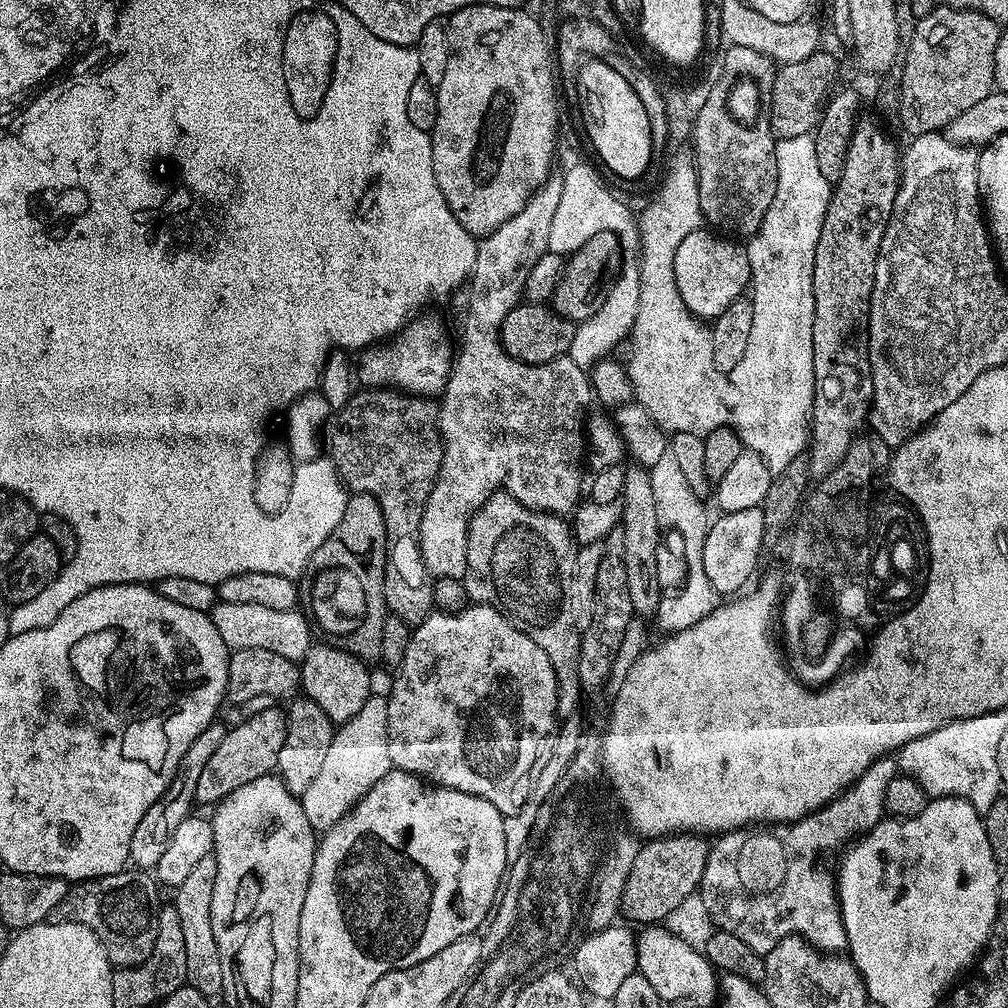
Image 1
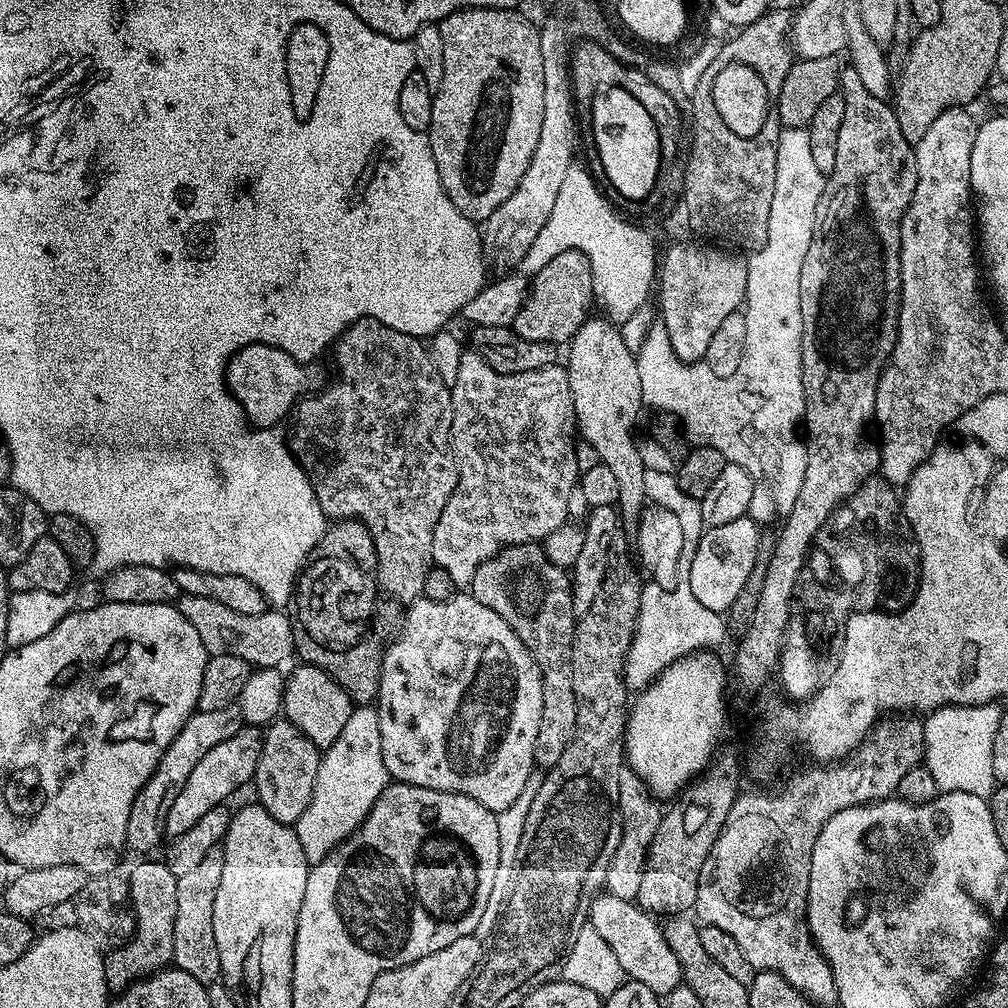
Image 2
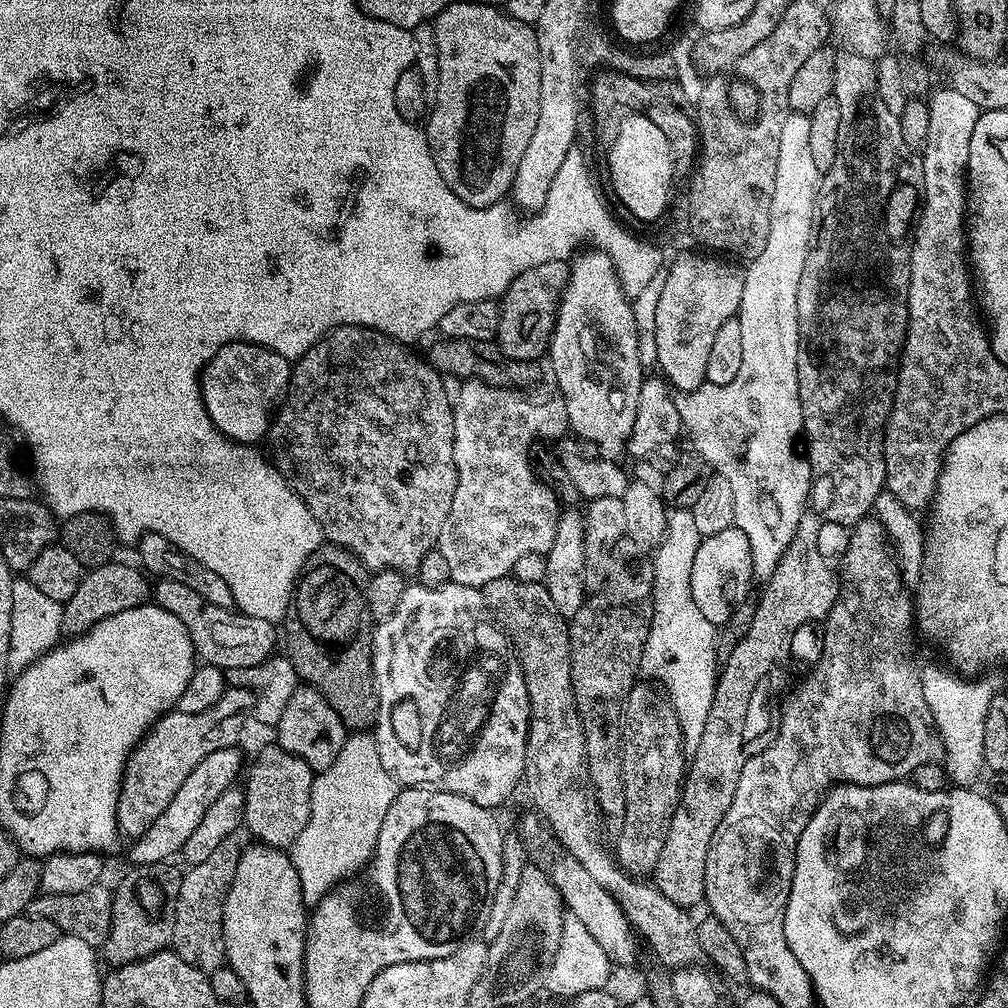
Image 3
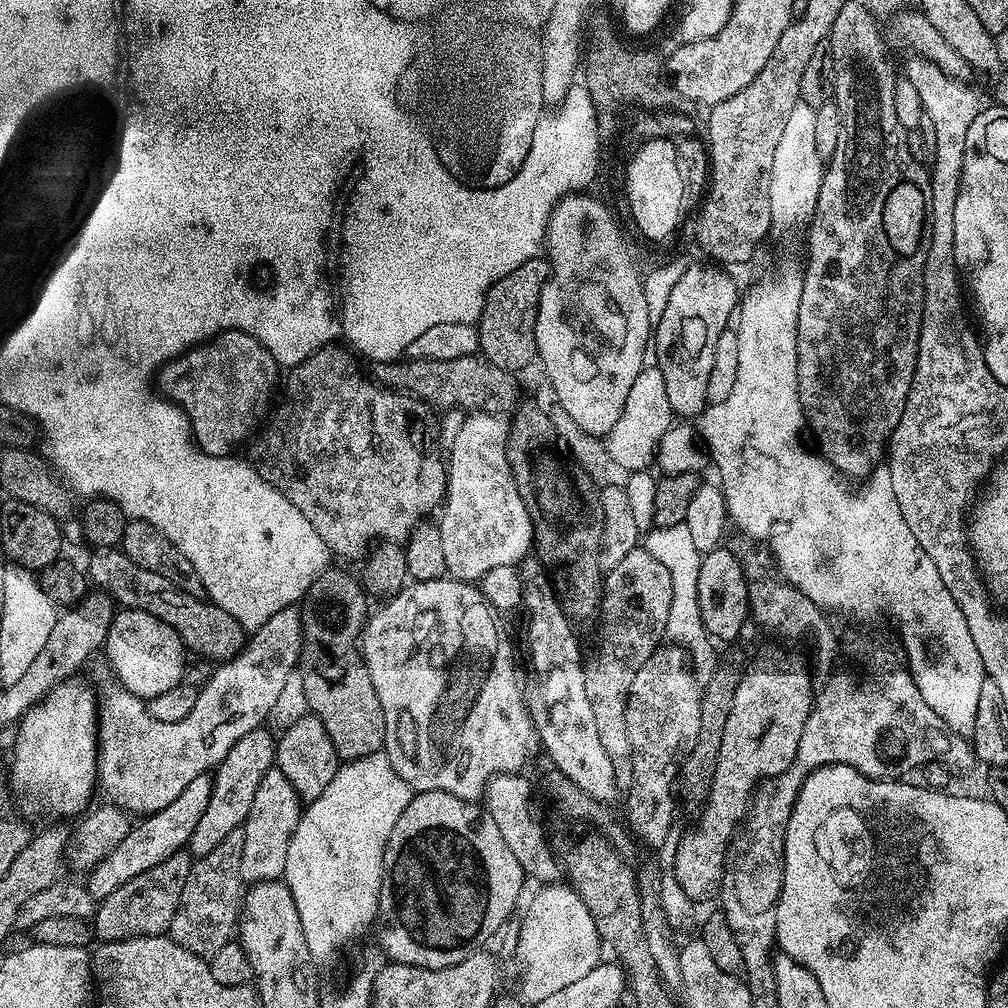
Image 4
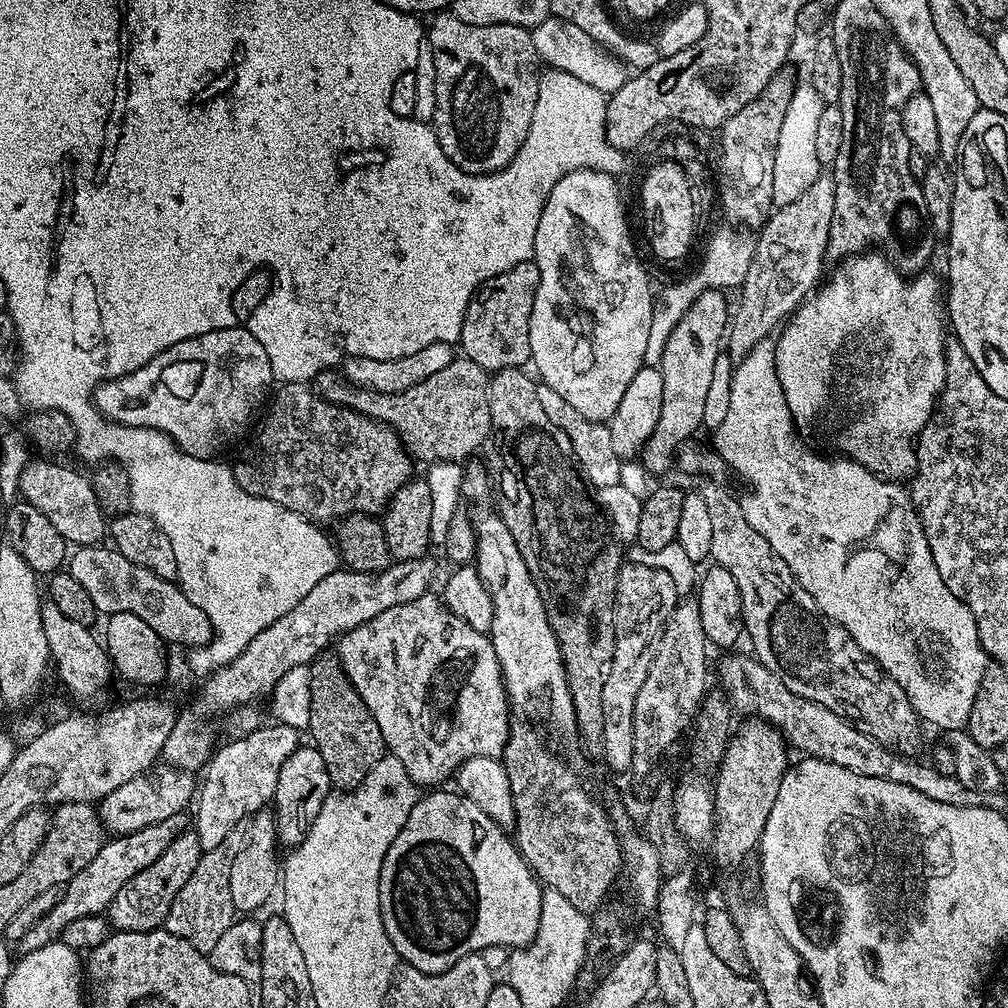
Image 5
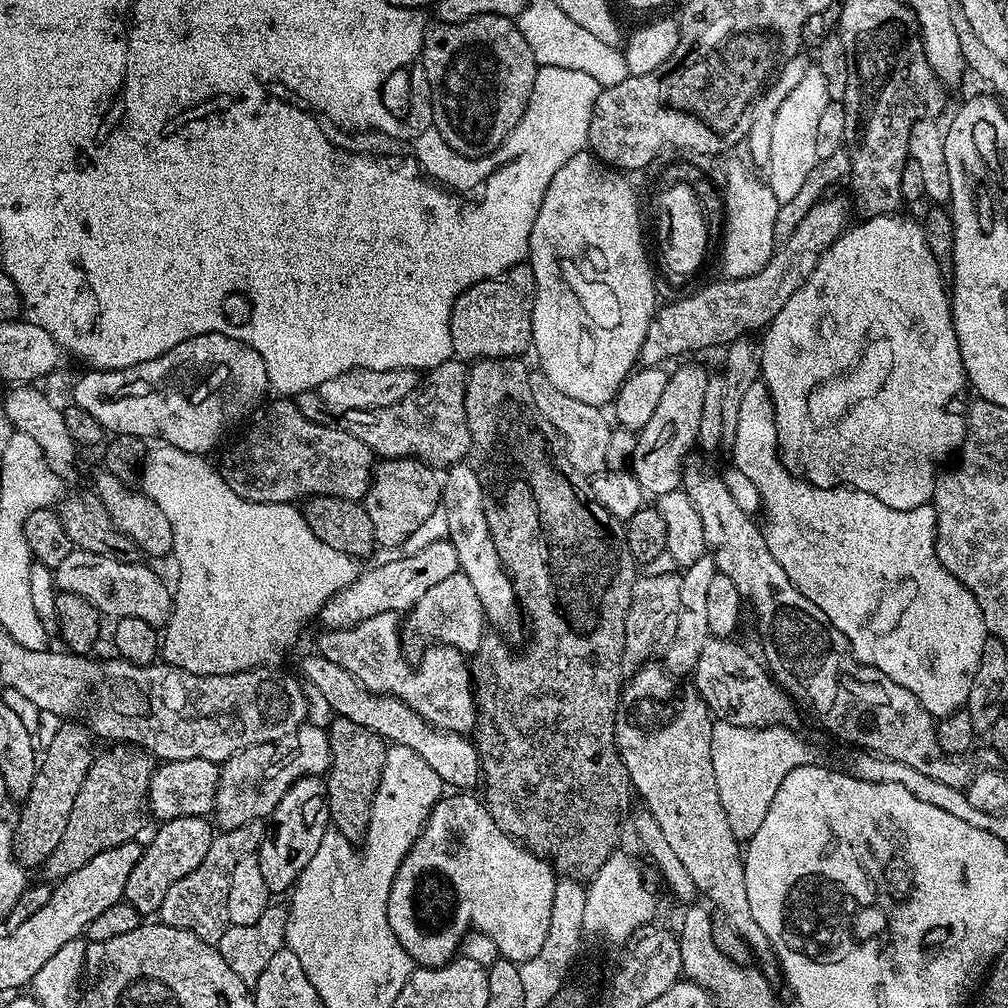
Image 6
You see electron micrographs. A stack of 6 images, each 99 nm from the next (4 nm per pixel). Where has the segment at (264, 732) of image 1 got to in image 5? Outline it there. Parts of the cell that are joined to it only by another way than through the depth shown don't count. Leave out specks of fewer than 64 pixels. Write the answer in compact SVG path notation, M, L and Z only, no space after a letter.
M167 820L158 822L154 826L146 826L146 830L134 830L134 834L129 836L111 837L110 842L103 844L98 854L94 854L94 858L90 858L90 862L86 862L86 866L78 870L78 874L74 874L72 883L63 885L56 906L51 908L41 920L34 922L30 930L26 930L22 941L23 947L31 950L46 946L55 941L58 934L66 930L70 922L74 922L74 918L101 915L108 909L118 890L122 890L122 886L130 882L130 878L134 878L134 874L139 874L146 866L154 866L158 854L166 850L170 842L174 842L178 834L176 826L178 826L176 820Z

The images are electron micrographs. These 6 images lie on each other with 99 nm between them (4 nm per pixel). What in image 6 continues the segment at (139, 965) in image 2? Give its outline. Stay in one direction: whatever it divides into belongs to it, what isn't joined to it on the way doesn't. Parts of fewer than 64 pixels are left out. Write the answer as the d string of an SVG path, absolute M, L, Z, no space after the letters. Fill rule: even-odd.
M183 816L173 820L163 821L160 829L152 836L152 841L143 845L140 857L136 859L134 870L126 878L126 890L123 899L134 910L138 910L141 917L148 918L151 914L159 913L162 898L166 898L166 890L178 878L186 878L190 870L194 870L206 858L206 850L210 850L210 842L214 835L214 828L205 817ZM209 824L209 825L208 825Z

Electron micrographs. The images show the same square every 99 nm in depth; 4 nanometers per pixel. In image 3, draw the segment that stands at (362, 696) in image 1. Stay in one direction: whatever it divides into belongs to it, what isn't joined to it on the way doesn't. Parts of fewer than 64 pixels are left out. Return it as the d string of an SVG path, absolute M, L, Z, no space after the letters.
M299 686L294 690L293 697L287 703L281 720L274 727L274 733L280 747L302 758L316 774L334 766L334 758L338 758L338 750L342 750L344 741L350 735L342 718L338 718L334 706L319 690L311 686Z

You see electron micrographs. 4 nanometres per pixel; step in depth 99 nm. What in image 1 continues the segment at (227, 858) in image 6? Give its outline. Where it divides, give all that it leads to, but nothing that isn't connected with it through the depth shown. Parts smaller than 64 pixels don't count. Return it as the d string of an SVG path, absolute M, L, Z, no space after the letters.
M215 856L200 859L194 871L174 890L174 906L178 910L178 922L182 922L182 943L186 946L186 984L209 998L223 993L222 958L218 958L218 942L214 942L214 926L210 926L210 902L214 899L214 877L218 875L218 862Z

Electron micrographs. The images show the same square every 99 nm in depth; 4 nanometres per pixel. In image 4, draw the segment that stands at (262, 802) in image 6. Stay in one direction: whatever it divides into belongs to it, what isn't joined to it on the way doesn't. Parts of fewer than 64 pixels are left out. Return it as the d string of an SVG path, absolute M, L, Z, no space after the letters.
M261 726L250 730L222 758L222 762L214 769L212 781L212 792L206 802L206 811L202 818L198 818L198 827L194 829L194 834L190 834L190 842L186 845L187 851L193 857L199 858L210 854L226 834L237 831L243 825L244 820L250 814L250 806L254 803L254 793L258 791L258 782L266 778L266 774L273 768L276 762L276 742L277 737L271 736L267 727Z

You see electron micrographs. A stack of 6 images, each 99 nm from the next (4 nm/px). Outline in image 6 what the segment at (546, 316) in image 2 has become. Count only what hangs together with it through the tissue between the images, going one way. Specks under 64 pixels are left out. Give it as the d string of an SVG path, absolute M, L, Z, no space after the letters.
M527 262L513 263L501 276L468 287L466 292L456 297L448 314L448 335L452 339L453 353L464 362L473 358L489 360L507 356L523 357L523 352L532 348L532 311L535 297L534 270Z

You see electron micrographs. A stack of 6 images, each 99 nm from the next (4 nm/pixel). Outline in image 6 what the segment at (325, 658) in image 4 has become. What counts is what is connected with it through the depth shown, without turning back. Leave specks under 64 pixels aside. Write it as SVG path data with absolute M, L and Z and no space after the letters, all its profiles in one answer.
M336 718L326 728L332 760L328 764L328 819L347 840L363 841L368 829L370 810L374 806L374 794L386 766L388 744L374 730L357 722Z

